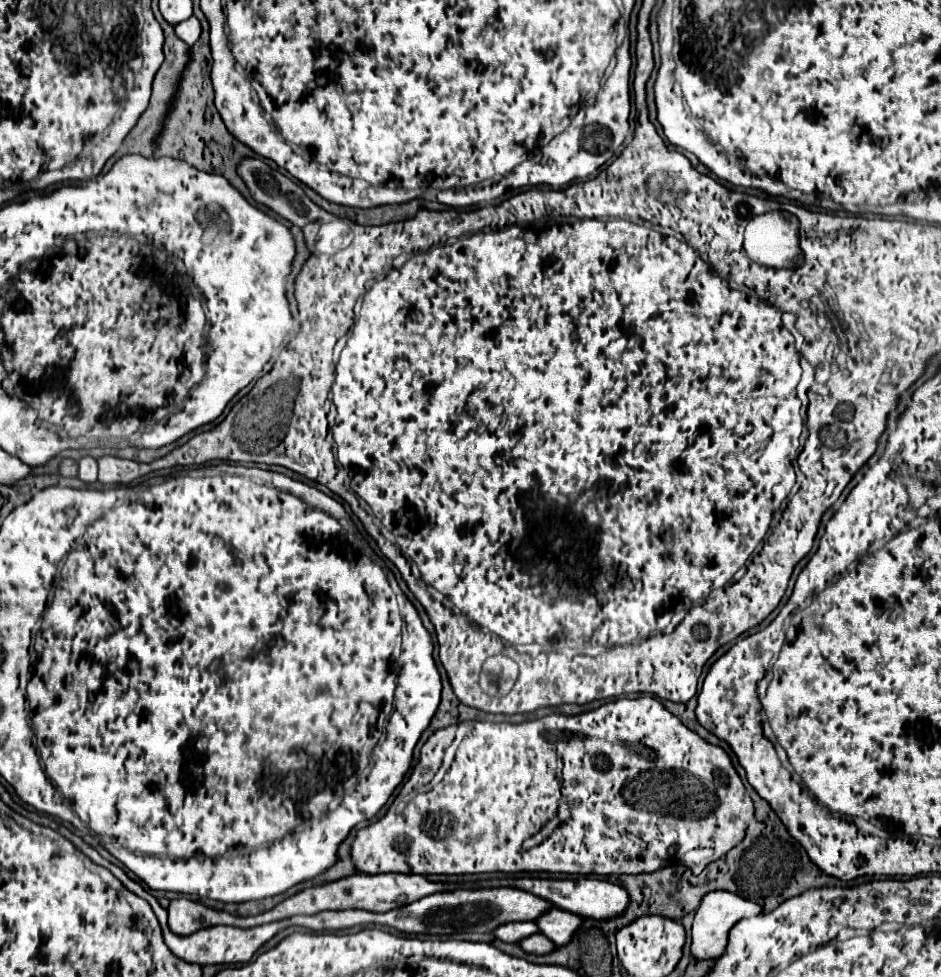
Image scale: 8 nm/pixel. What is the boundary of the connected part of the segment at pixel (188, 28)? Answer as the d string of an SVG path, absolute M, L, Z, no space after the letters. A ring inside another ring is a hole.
M191 16L191 18L183 20L181 24L177 24L177 26L175 26L175 32L177 32L177 36L179 36L183 42L187 42L189 46L193 46L193 44L197 42L199 34L201 34L201 24L199 24L199 20L197 20L195 16Z

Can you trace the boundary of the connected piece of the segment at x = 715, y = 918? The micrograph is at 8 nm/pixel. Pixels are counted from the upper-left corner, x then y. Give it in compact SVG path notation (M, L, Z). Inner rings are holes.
M717 890L717 892L709 892L707 896L703 896L701 906L695 912L695 922L693 922L693 944L691 944L691 954L697 960L707 960L707 958L717 958L721 956L721 952L725 952L727 946L727 934L729 930L743 918L749 916L757 916L761 914L759 904L749 902L737 894L729 894L727 890Z

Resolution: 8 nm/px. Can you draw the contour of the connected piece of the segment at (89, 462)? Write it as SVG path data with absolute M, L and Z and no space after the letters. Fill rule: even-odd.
M83 456L79 460L79 474L77 476L85 482L95 482L97 480L97 460L93 456Z

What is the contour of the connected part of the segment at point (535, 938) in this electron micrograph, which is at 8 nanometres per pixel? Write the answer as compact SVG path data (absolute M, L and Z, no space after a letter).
M539 932L537 934L531 934L531 936L523 938L523 940L519 940L519 946L525 952L529 952L529 954L547 954L547 952L551 952L555 948L555 944L551 944L551 940L547 940Z

